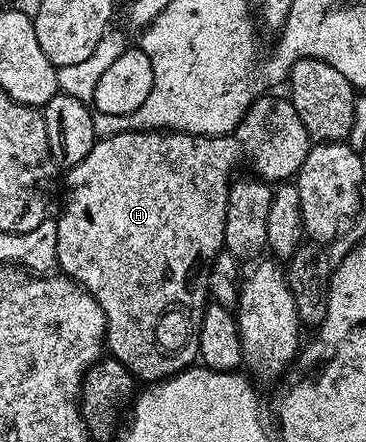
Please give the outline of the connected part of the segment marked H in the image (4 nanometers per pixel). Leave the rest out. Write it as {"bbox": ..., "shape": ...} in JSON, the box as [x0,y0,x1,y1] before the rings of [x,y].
{"bbox":[57,95,311,382],"shape":[[[258,95],[250,104],[245,115],[241,117],[237,127],[227,136],[192,136],[190,132],[171,132],[168,130],[130,130],[128,132],[116,132],[114,136],[103,136],[98,139],[93,148],[73,168],[68,169],[63,176],[63,188],[69,193],[65,196],[65,205],[61,208],[61,216],[57,221],[57,268],[71,280],[84,286],[99,302],[99,306],[105,315],[105,343],[107,352],[112,359],[123,362],[127,370],[138,381],[156,382],[167,380],[176,376],[185,368],[190,367],[199,356],[199,334],[201,323],[207,303],[207,292],[204,287],[197,288],[197,279],[201,276],[201,268],[208,269],[213,259],[223,251],[225,246],[225,219],[227,218],[227,198],[229,197],[229,185],[234,179],[237,167],[246,160],[252,171],[260,179],[273,182],[278,179],[277,171],[284,166],[285,160],[277,156],[277,152],[289,152],[290,173],[297,173],[307,158],[311,141],[303,122],[299,122],[299,114],[295,114],[295,106],[284,95],[261,96]]]}

